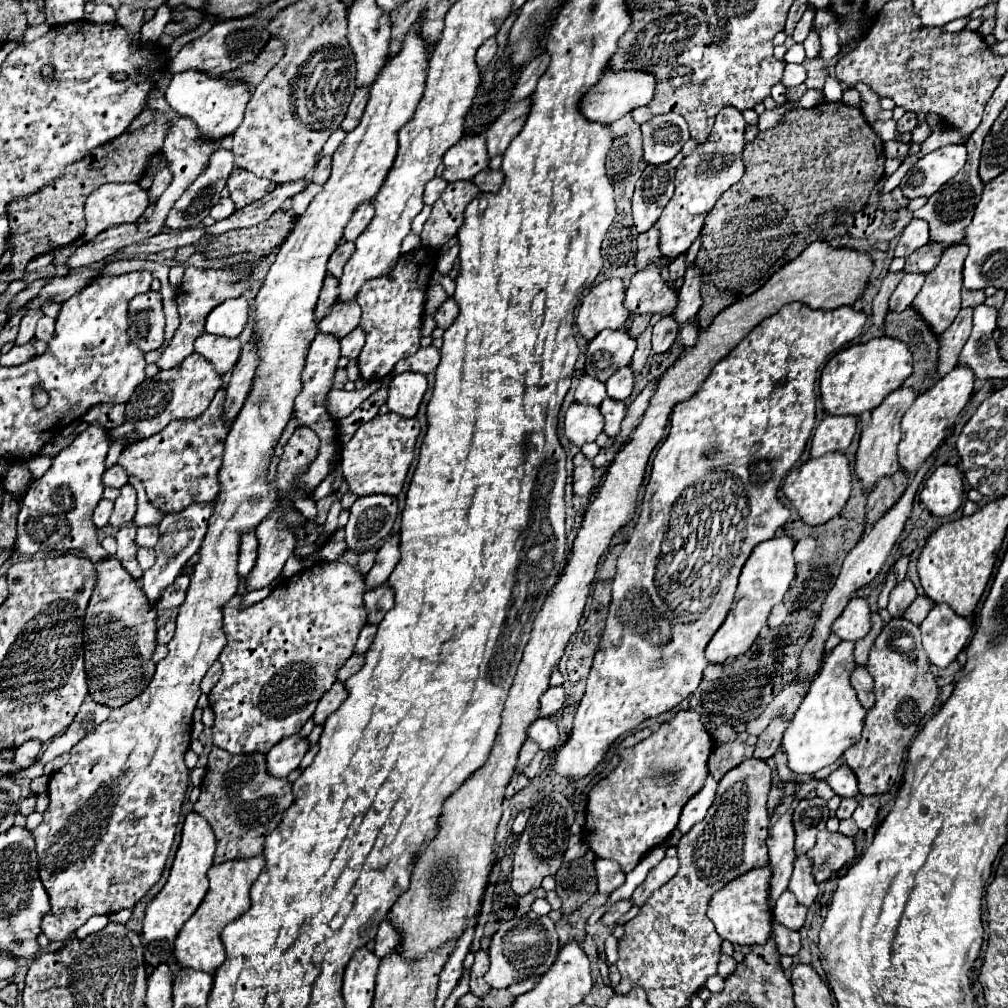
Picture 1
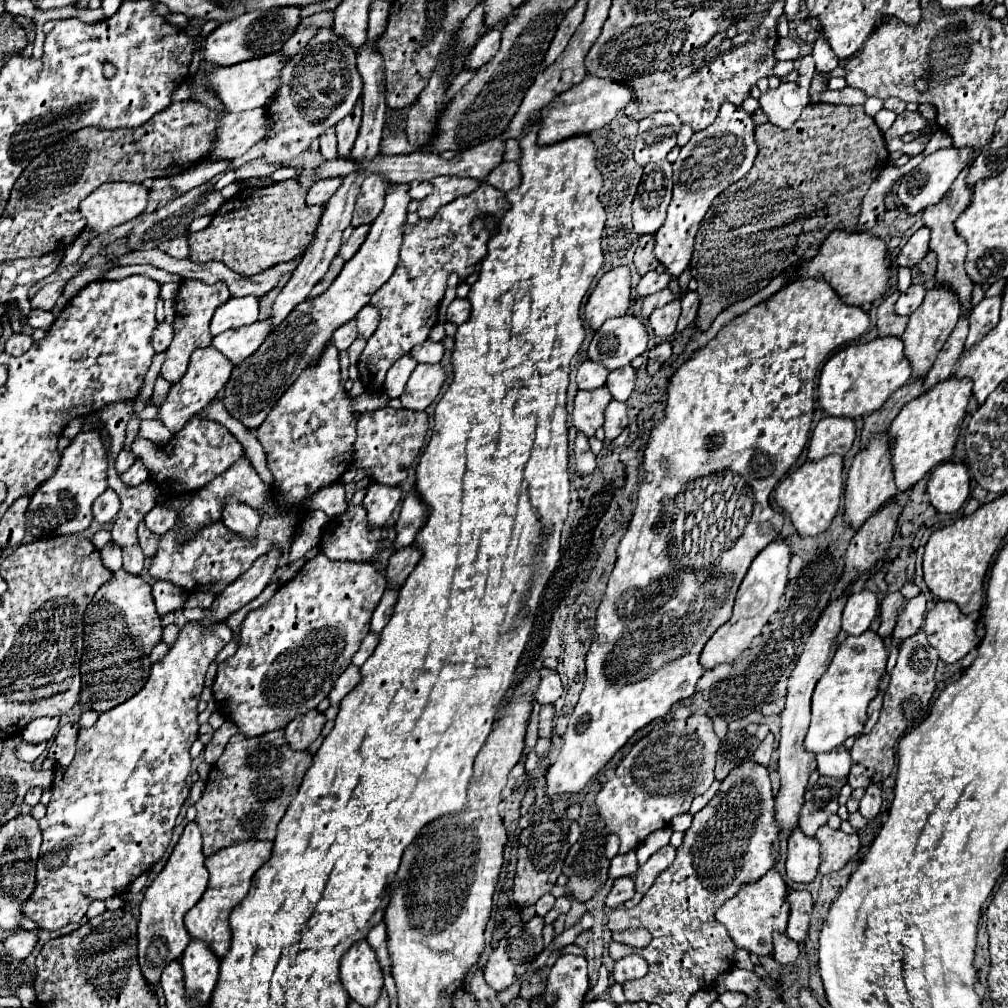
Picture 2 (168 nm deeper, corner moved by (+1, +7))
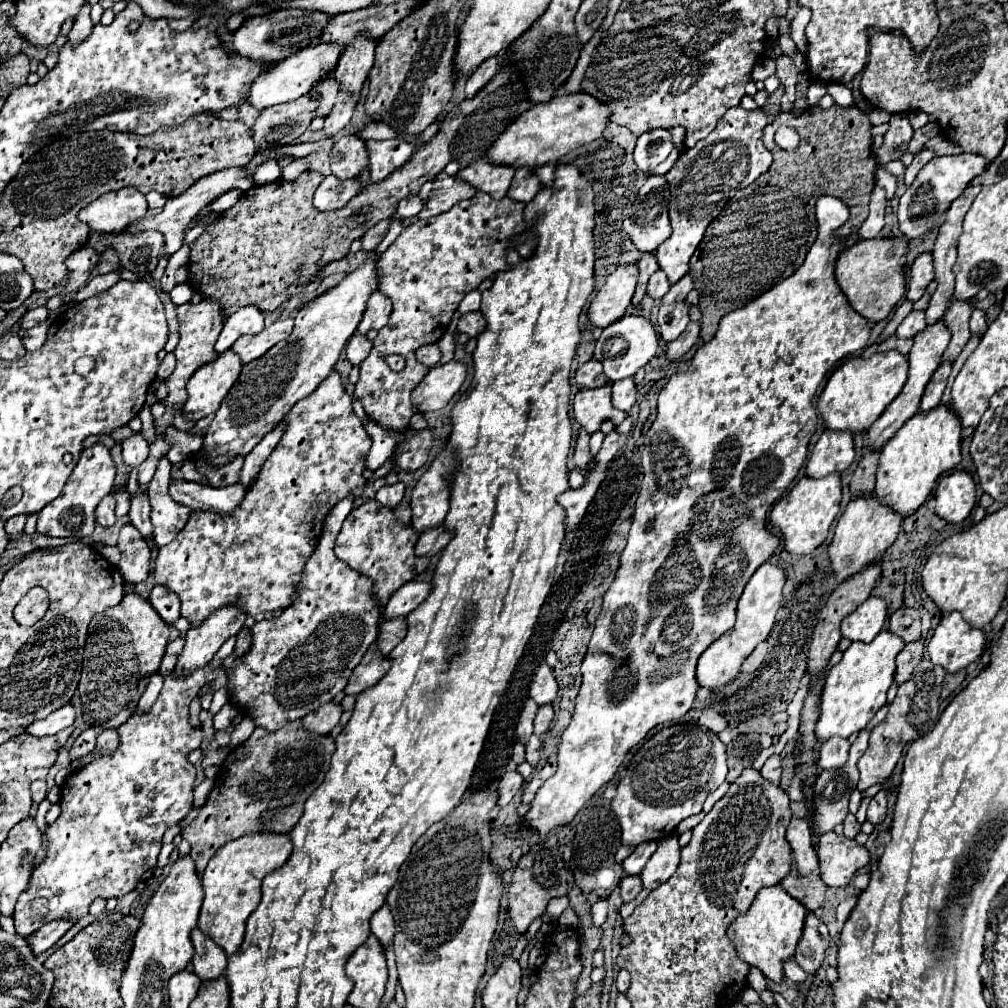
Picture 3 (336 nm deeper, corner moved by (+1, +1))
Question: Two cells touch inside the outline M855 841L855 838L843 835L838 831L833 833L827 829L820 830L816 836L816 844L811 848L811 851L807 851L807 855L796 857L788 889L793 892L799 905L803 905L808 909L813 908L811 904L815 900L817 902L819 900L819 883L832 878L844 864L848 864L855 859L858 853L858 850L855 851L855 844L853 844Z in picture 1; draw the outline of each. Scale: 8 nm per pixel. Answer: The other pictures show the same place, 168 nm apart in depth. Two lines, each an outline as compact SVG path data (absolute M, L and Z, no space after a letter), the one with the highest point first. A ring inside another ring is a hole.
M820 830L816 844L807 851L812 862L812 874L816 883L823 883L843 867L853 861L858 853L855 851L855 838L837 831Z
M807 855L796 857L788 889L793 892L799 905L811 909L813 902L818 902L818 886L812 874L812 862Z

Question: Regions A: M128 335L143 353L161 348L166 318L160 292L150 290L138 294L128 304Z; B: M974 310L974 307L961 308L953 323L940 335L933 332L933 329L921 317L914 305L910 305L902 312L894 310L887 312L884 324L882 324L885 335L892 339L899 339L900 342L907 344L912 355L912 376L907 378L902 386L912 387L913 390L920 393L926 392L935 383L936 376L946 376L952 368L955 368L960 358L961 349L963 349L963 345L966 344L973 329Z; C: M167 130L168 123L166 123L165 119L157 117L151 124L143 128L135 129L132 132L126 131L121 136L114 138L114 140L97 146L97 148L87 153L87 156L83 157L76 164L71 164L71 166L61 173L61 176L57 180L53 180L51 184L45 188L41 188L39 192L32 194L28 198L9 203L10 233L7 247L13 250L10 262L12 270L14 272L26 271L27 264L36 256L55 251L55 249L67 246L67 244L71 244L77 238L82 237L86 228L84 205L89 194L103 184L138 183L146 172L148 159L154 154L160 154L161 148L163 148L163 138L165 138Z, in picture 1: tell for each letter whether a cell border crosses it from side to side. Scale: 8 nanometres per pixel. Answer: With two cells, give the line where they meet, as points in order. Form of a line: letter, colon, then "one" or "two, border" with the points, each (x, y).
A: one
B: two, border (939, 335), (935, 368), (936, 375)
C: one

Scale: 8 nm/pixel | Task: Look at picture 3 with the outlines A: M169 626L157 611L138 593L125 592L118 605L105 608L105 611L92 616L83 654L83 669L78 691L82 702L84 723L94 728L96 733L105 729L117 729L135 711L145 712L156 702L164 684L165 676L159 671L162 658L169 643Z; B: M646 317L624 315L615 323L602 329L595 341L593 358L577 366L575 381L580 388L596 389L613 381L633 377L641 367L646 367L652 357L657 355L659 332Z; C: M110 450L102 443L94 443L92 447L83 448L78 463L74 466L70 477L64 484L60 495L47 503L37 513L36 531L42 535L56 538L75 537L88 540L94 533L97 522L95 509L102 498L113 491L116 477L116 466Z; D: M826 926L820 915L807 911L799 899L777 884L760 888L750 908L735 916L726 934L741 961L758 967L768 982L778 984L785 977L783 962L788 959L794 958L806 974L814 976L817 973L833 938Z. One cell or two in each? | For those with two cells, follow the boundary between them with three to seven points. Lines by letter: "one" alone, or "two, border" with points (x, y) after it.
A: two, border (158, 670), (148, 679), (138, 699), (137, 710)
B: two, border (592, 358), (595, 358), (602, 365), (602, 370), (610, 382)
C: one
D: two, border (809, 912), (804, 917), (801, 934), (794, 947), (793, 957)

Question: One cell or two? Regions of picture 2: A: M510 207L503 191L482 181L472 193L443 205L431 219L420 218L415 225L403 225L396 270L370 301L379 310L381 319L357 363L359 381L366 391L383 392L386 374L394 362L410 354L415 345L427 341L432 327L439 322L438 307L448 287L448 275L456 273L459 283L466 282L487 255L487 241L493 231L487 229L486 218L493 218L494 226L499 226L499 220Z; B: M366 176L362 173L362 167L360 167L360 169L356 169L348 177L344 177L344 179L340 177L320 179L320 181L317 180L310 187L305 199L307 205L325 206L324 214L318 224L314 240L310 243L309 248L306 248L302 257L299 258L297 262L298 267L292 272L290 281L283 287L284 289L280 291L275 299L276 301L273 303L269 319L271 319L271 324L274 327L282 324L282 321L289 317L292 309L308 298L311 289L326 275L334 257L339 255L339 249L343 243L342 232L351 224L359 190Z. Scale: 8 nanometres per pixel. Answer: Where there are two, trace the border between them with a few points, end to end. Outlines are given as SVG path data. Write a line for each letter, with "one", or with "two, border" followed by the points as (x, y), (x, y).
A: one
B: two, border (343, 179), (338, 188), (329, 197), (325, 206)

